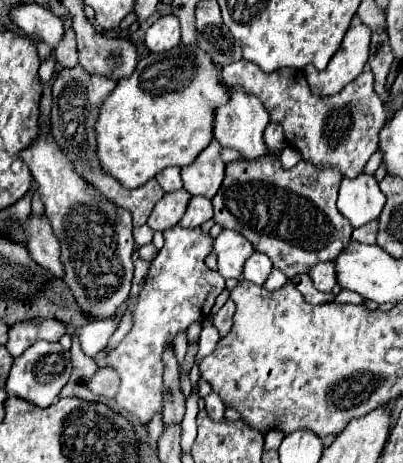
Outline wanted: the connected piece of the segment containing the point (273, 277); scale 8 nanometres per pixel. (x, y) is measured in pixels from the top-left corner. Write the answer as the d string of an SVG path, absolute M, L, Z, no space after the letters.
M273 270L273 272L269 274L269 278L267 278L267 282L263 284L263 288L269 290L269 292L273 292L273 290L279 290L279 288L286 283L287 277L283 276L283 274L279 274L279 270Z

